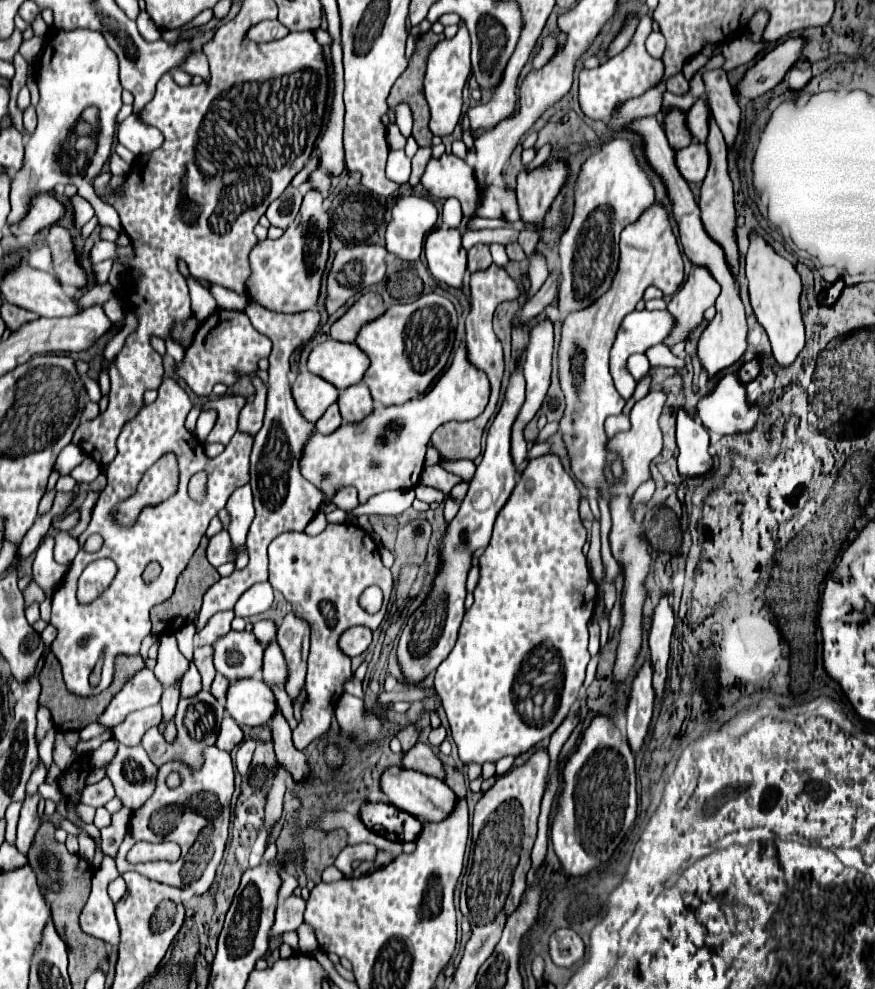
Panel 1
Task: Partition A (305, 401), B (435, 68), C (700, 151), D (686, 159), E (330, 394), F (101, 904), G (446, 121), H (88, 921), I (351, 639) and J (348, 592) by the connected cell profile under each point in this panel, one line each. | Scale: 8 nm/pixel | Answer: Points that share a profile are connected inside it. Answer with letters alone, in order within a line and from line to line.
A E
B G
C D
F H
I
J

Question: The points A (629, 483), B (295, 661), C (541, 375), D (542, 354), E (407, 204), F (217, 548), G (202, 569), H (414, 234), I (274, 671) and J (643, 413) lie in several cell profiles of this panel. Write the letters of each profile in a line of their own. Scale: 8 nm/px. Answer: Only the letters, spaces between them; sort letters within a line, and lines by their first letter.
A J
B
C D
E H
F
G
I

